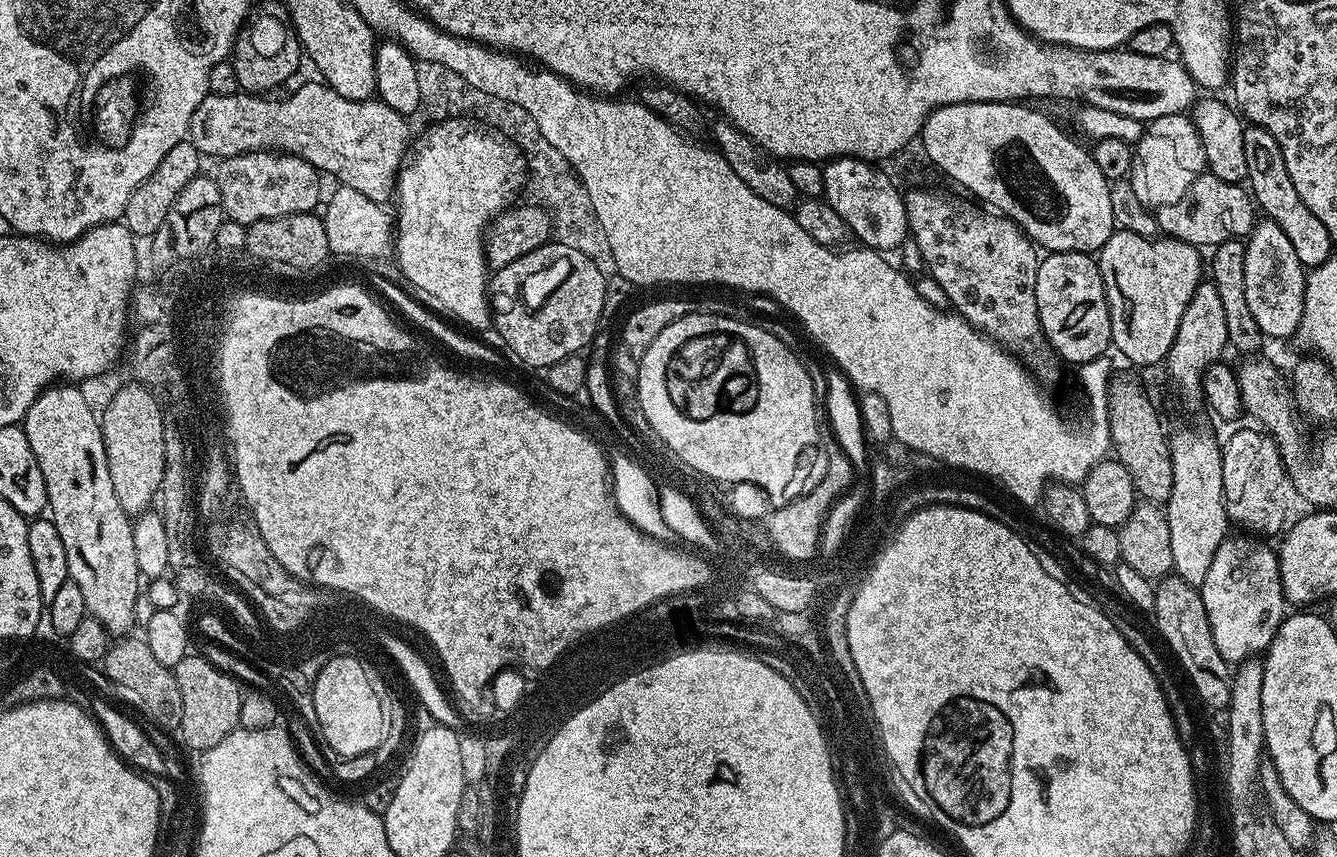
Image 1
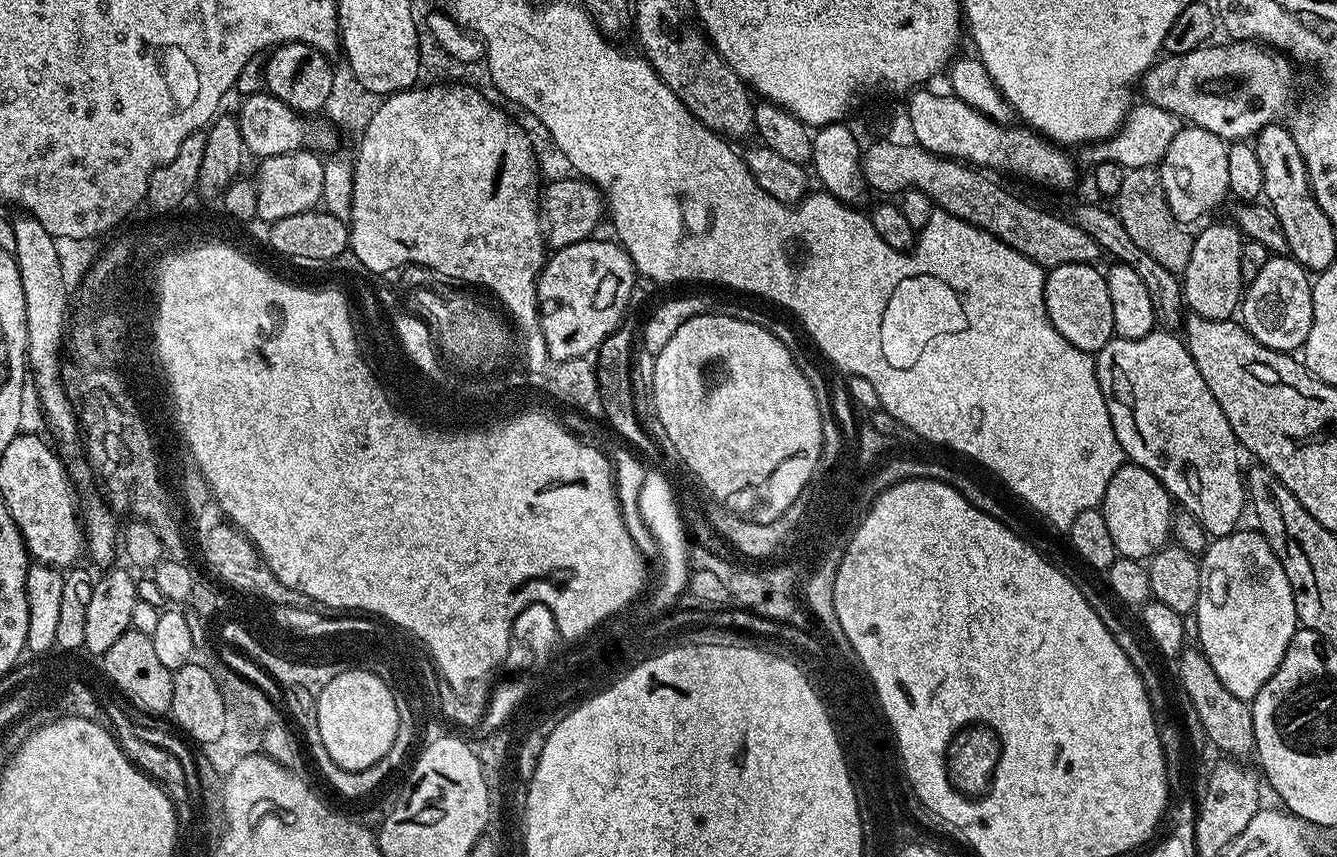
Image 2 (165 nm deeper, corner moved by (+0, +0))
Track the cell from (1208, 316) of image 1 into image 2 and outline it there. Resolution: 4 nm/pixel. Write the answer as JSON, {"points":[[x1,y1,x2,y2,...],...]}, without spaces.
{"points":[[1235,223,1208,224,1195,233,1190,250,1190,262,1182,273,1183,303,1193,316,1211,320,1231,320,1237,315,1246,291,1246,281,1240,273,1240,259,1245,237]]}

